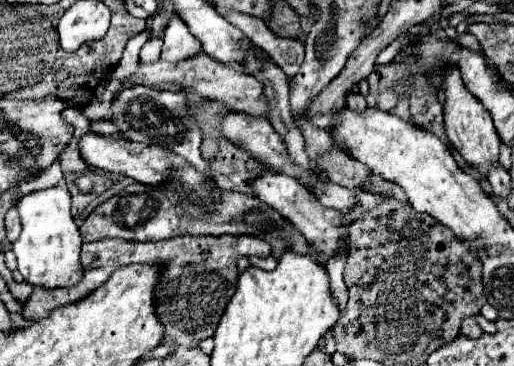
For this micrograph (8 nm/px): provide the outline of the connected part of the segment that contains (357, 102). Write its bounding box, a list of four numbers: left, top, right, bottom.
[346,92,367,112]

